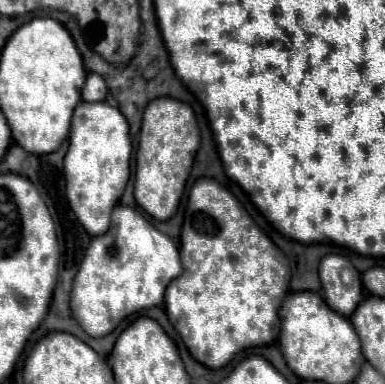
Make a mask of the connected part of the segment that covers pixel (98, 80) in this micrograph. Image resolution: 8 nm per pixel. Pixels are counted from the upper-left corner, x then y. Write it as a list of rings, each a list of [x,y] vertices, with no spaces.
[[[89,73],[85,87],[83,87],[83,99],[85,101],[105,101],[107,97],[107,83],[101,75]]]

